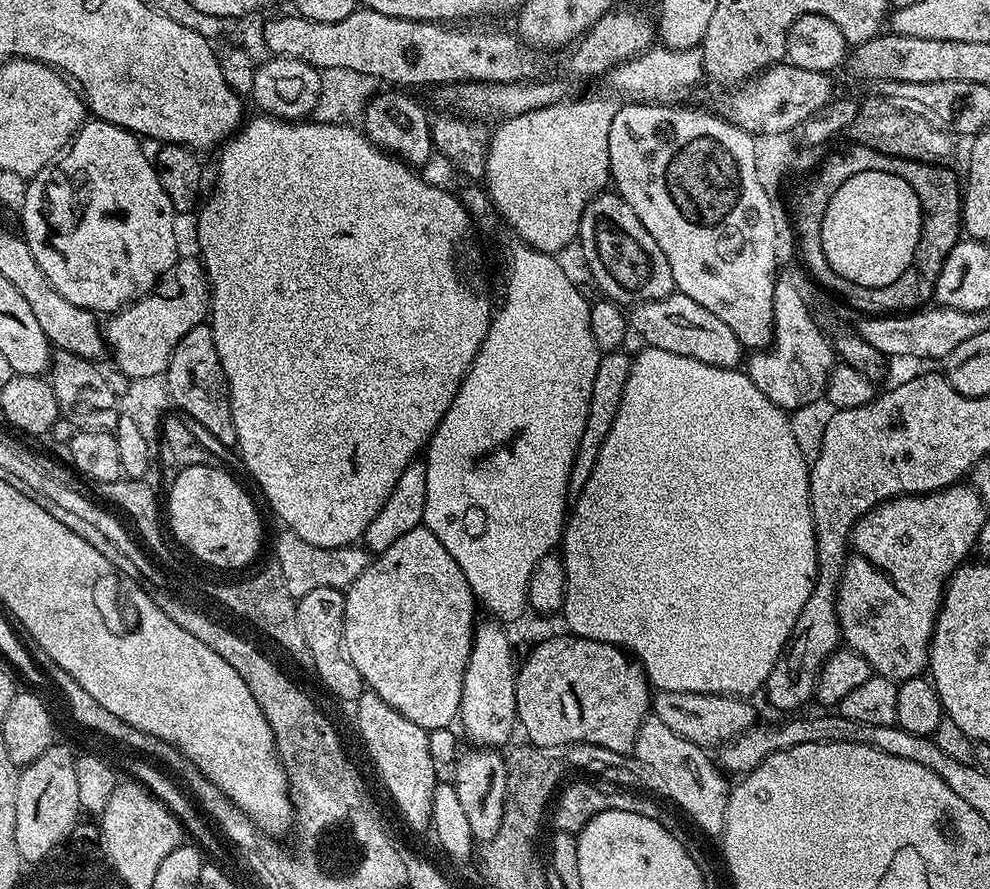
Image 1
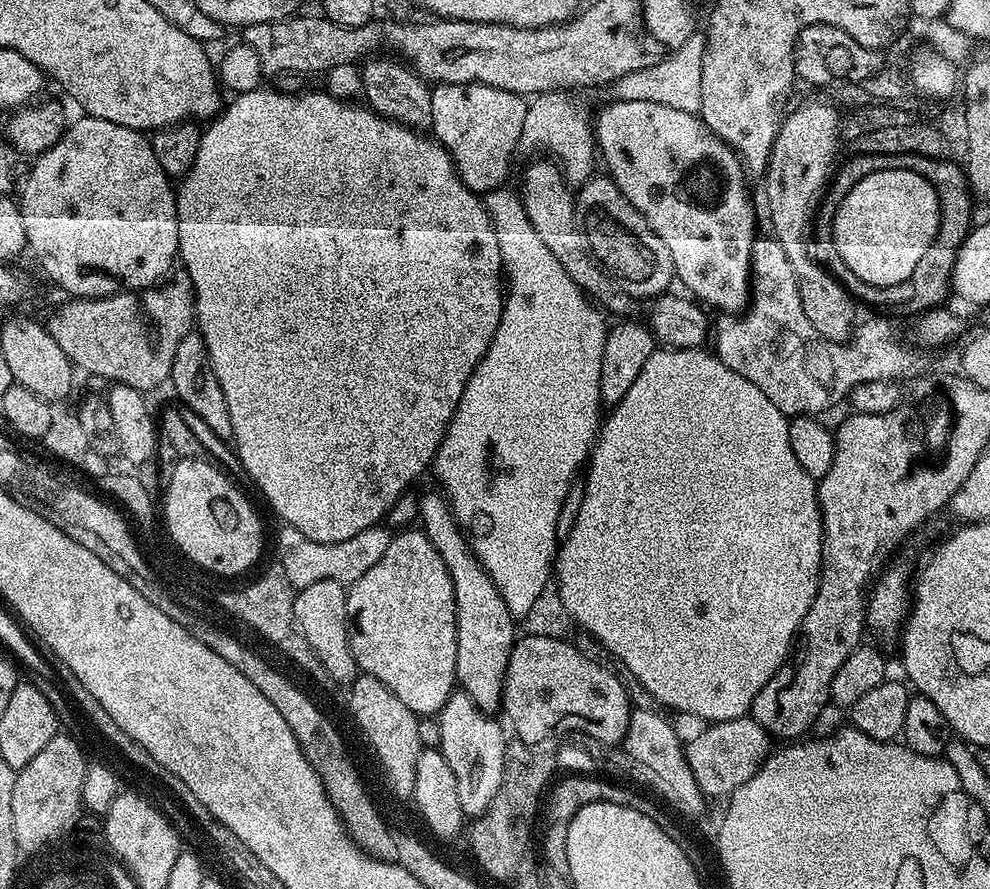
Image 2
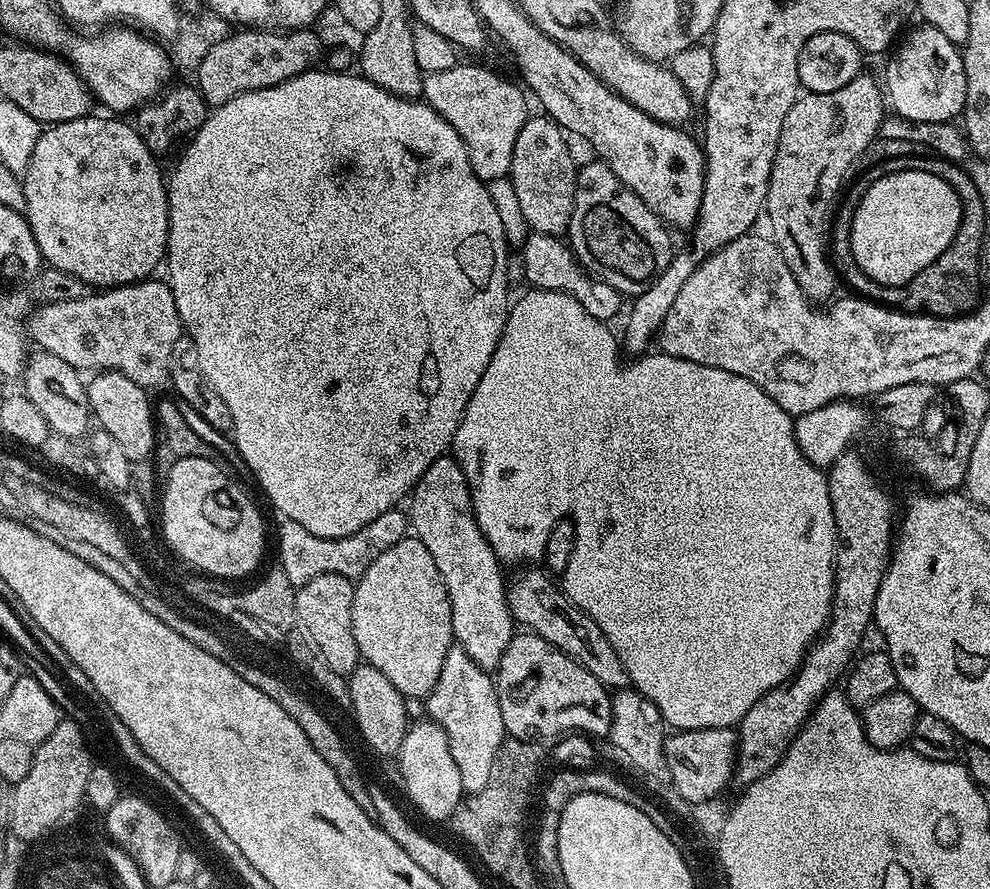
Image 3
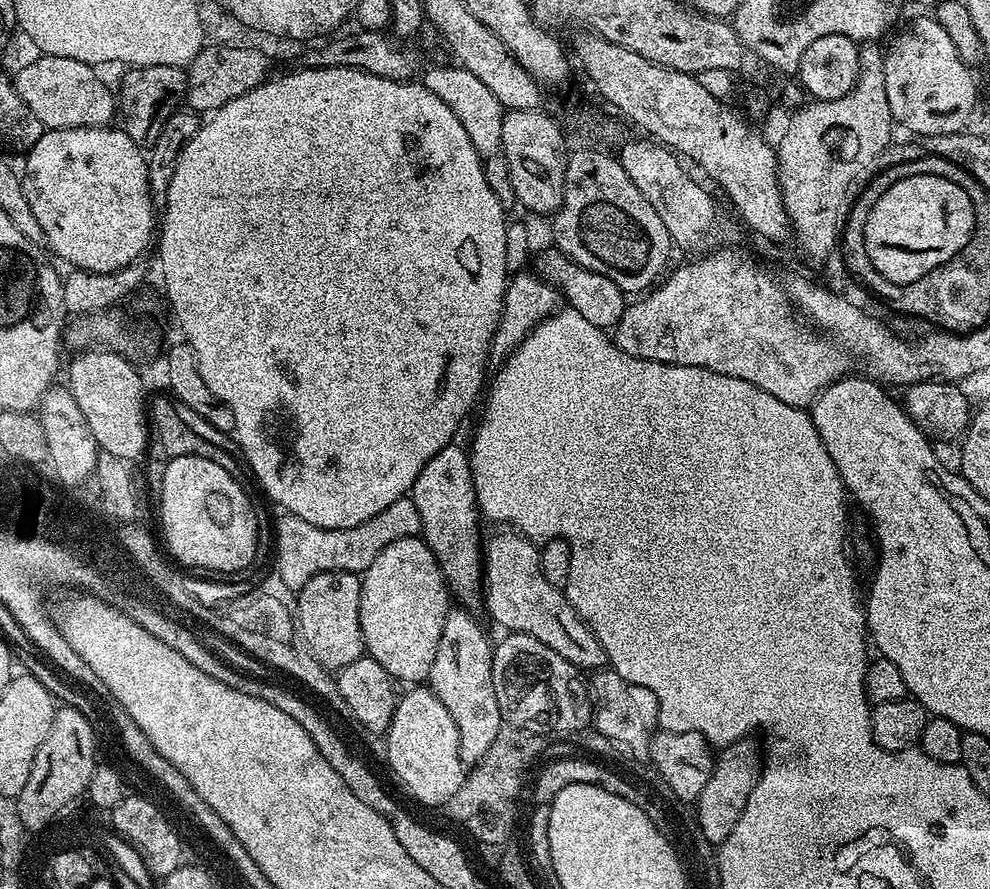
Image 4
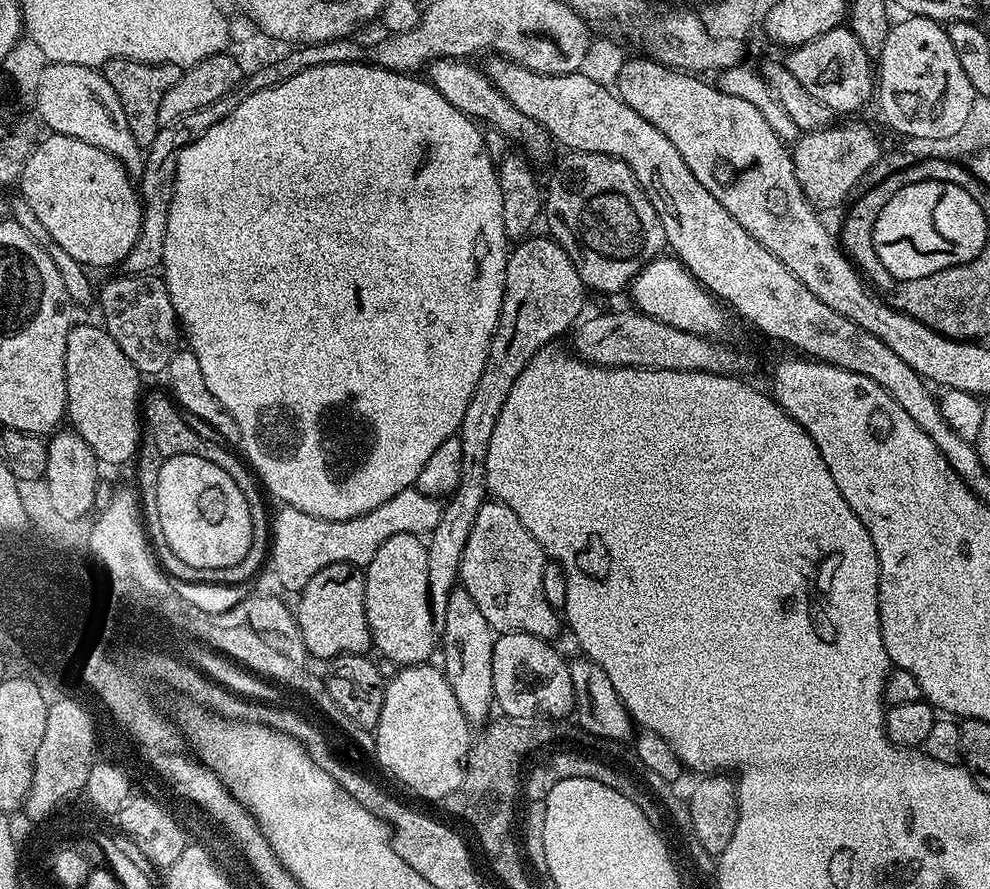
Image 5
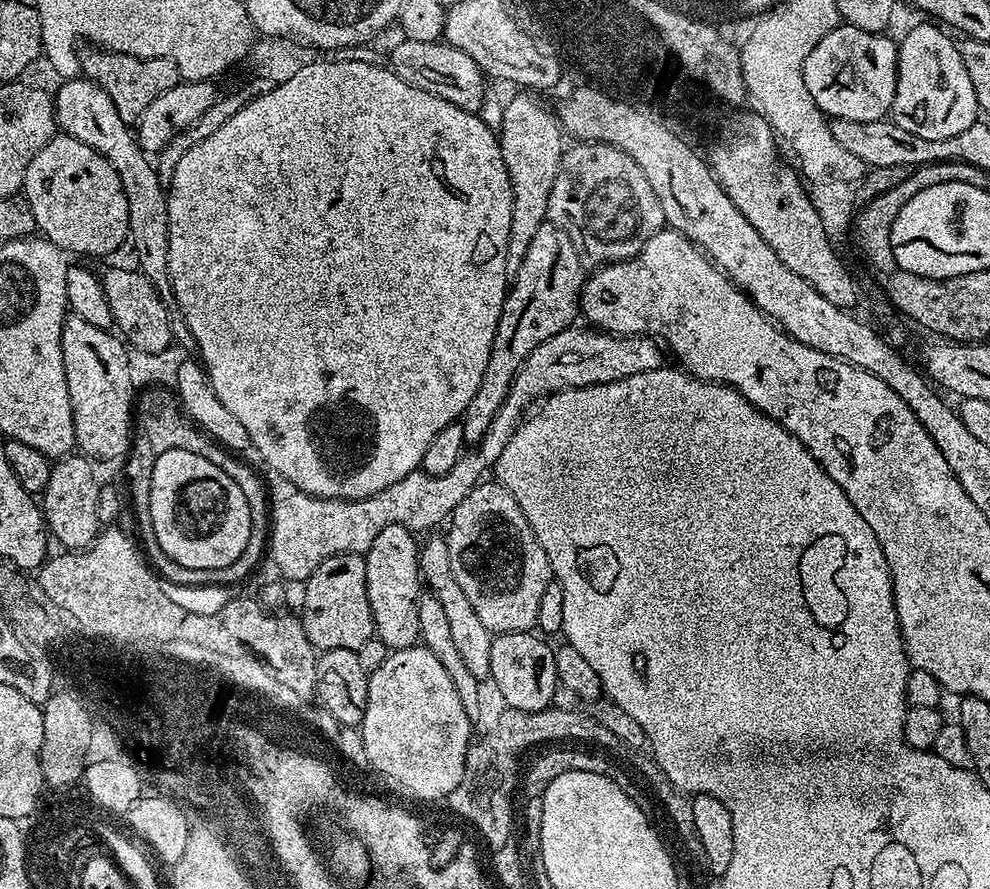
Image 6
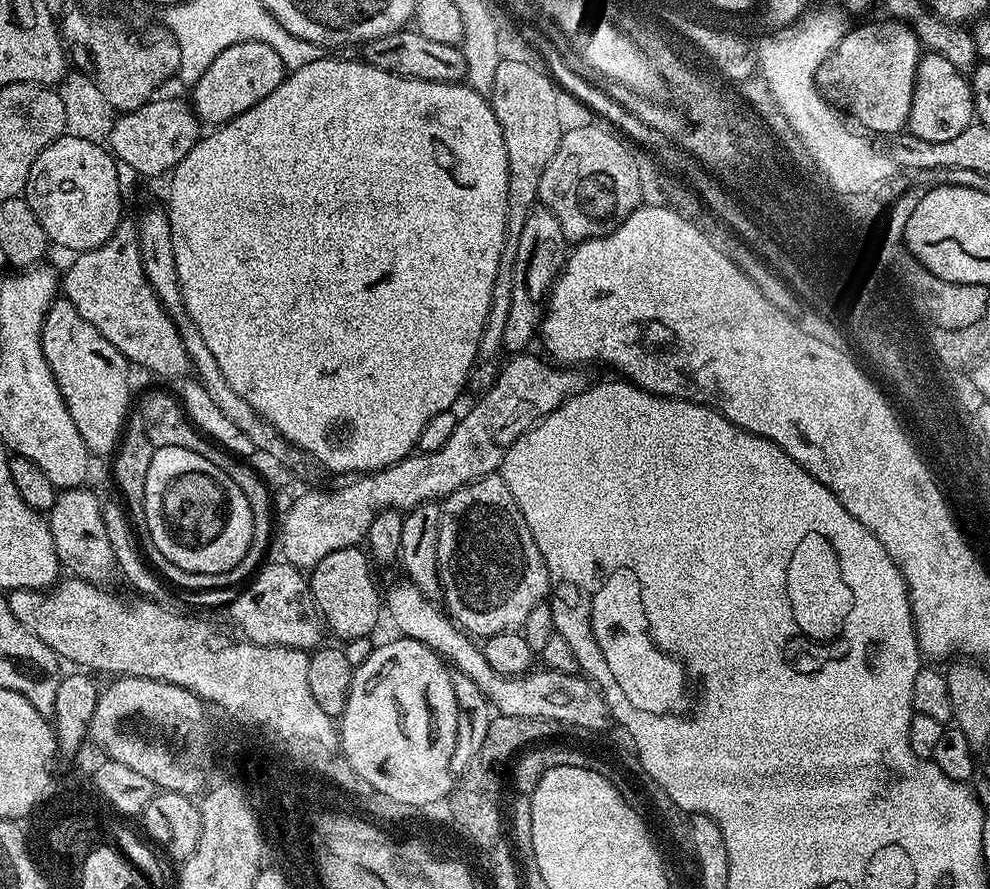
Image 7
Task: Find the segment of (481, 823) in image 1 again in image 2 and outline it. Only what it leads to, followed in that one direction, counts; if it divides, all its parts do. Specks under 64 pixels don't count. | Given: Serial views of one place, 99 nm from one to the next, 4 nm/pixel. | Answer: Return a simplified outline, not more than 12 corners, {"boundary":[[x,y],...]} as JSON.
{"boundary":[[447,496],[418,524],[454,586],[456,682],[438,750],[465,817],[502,786],[517,621]]}

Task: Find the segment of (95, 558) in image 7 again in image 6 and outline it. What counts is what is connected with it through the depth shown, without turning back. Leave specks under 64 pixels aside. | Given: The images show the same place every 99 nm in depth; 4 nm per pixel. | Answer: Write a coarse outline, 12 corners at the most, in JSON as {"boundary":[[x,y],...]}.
{"boundary":[[93,461],[53,463],[42,493],[51,539],[83,550],[101,531]]}

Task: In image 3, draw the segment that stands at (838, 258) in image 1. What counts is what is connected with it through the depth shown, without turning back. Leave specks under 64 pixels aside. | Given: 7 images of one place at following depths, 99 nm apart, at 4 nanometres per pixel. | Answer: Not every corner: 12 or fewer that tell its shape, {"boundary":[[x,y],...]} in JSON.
{"boundary":[[885,171],[859,193],[854,262],[903,288],[954,242],[950,182]]}

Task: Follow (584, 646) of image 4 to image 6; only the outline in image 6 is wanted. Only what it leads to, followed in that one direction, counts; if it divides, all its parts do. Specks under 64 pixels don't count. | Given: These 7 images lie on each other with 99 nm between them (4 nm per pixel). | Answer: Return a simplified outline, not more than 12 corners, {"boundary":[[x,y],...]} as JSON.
{"boundary":[[481,482],[450,570],[493,634],[532,632],[554,573],[522,506]]}

